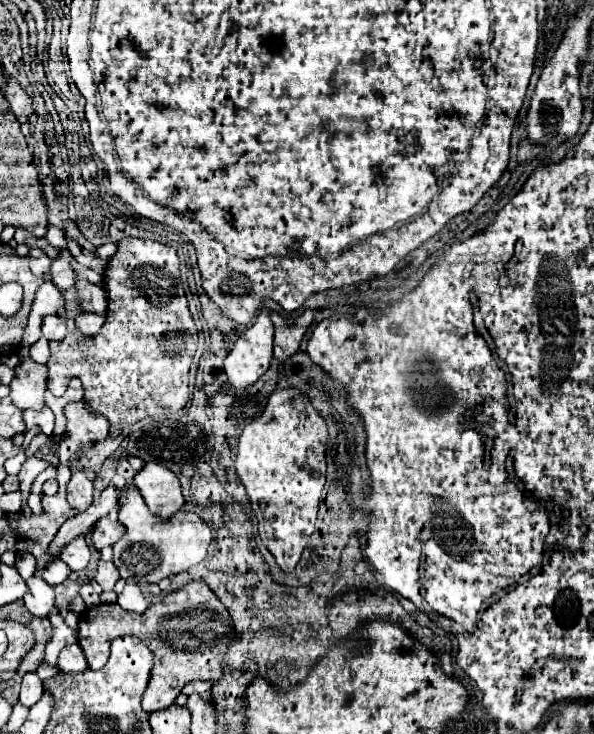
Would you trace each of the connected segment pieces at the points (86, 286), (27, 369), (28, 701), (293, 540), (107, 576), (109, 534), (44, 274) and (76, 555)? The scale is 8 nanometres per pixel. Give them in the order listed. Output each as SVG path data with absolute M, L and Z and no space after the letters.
M76 283L78 287L78 299L82 303L82 311L86 313L100 313L104 315L106 311L106 293L100 285L92 285L92 283Z
M24 359L10 383L10 399L18 409L40 411L44 407L44 391L48 383L48 369L42 363Z
M26 673L24 679L22 679L22 689L20 689L20 703L26 705L26 707L32 707L40 695L42 695L44 687L42 687L42 681L36 673Z
M298 387L274 391L268 397L264 413L250 421L240 435L236 473L244 483L252 511L258 517L262 543L276 557L276 563L284 573L290 573L296 567L314 533L318 503L326 483L326 445L326 419Z
M98 561L98 567L96 567L96 583L102 587L102 591L112 591L116 581L120 579L120 573L118 569L114 567L112 561Z
M102 517L92 527L92 543L96 549L114 545L122 535L124 535L124 525L120 525L116 517Z
M30 249L28 259L30 259L32 273L36 273L38 277L42 277L46 281L48 279L48 273L50 273L50 263L52 263L50 257L42 249Z
M78 537L78 539L70 541L70 543L62 549L60 559L62 559L72 571L82 571L82 569L88 565L88 561L90 561L90 549L88 549L84 537Z

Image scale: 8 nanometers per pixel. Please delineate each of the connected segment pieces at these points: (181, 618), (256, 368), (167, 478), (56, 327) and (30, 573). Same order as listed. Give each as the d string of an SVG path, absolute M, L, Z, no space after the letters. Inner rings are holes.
M192 581L182 589L166 595L160 605L163 607L164 615L155 611L152 613L151 606L146 609L146 613L138 614L124 611L118 605L100 603L100 605L88 607L80 615L80 631L78 631L78 643L86 655L90 669L102 669L102 665L106 665L110 643L116 637L124 635L140 637L144 645L152 649L154 667L142 697L142 707L148 713L170 707L174 699L180 695L182 687L190 681L196 681L196 679L212 681L212 683L218 681L222 677L222 659L228 651L228 643L232 643L232 637L234 637L230 633L234 629L230 629L230 621L228 621L230 615L226 607L202 581ZM200 607L212 609L214 613L204 615L202 611L194 611Z
M262 309L224 359L224 371L234 387L252 385L266 373L272 361L272 337L274 325L268 311Z
M146 463L144 469L136 473L134 485L142 493L146 505L154 515L166 519L184 507L178 477L158 463Z
M48 315L44 317L42 321L42 335L48 339L48 341L54 341L54 339L62 339L66 335L66 321L58 315Z
M17 553L15 566L24 580L42 575L42 570L38 571L36 569L35 559L29 553Z

